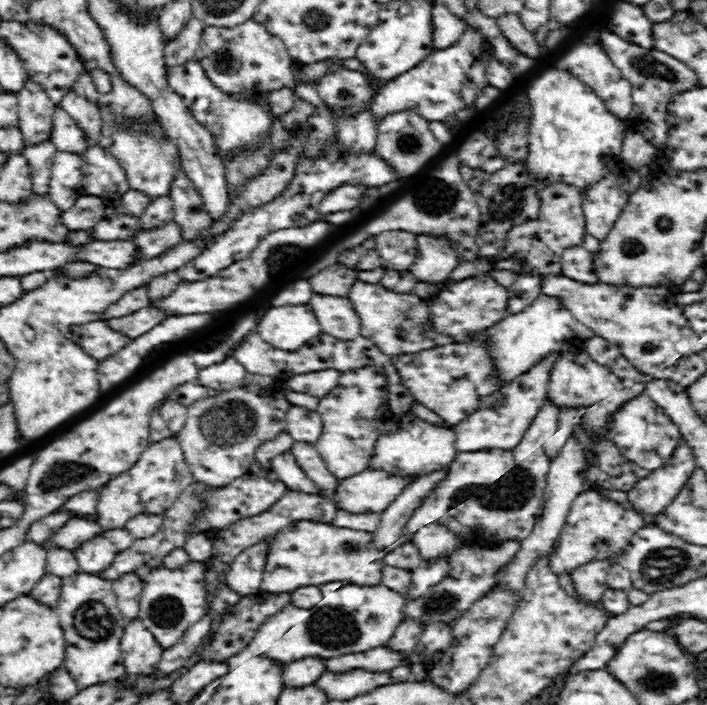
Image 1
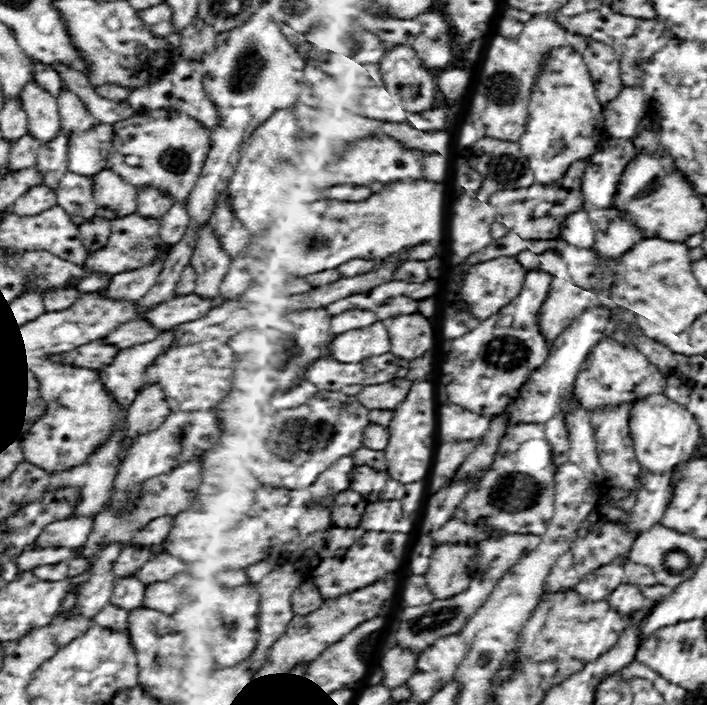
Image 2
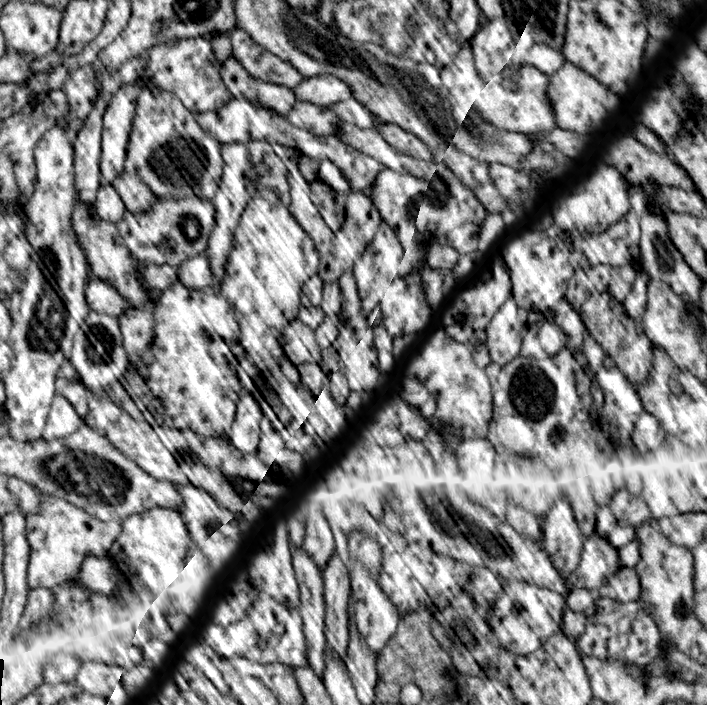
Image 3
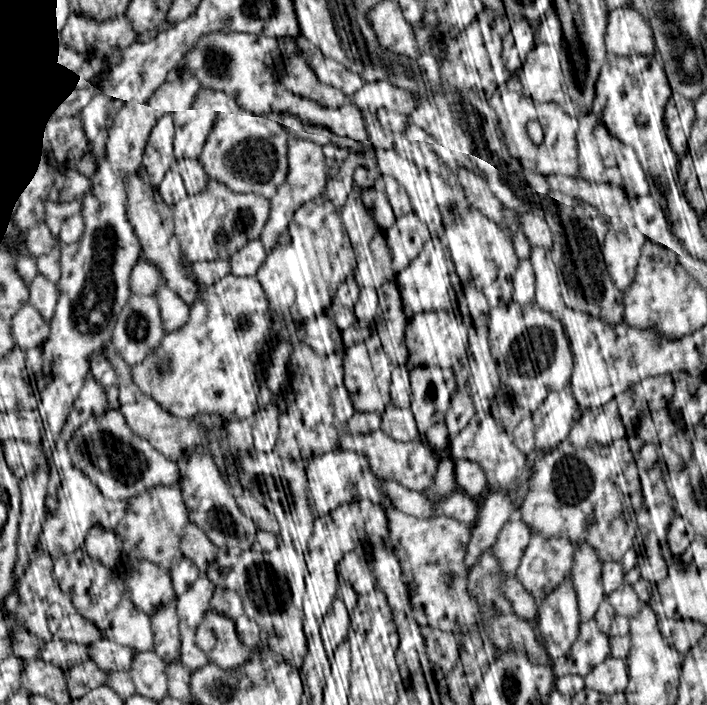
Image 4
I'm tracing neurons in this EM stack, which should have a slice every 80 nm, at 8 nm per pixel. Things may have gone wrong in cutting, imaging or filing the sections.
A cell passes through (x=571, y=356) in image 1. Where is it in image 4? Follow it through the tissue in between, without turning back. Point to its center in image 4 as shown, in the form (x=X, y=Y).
(x=558, y=153)

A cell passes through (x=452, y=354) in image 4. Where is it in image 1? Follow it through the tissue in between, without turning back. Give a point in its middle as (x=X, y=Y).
(x=338, y=318)

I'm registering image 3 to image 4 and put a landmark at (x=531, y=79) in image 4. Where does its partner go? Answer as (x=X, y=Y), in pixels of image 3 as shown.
(x=484, y=53)

